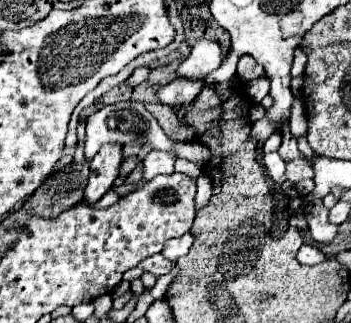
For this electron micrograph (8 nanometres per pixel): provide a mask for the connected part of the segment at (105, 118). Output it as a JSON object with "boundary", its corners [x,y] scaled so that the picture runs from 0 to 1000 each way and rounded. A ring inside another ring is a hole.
{"boundary":[[[365,310],[365,316],[330,316],[313,328],[296,328],[279,347],[268,347],[245,378],[245,495],[262,495],[291,446],[308,446],[308,440],[370,446],[382,433],[399,433],[405,446],[427,446],[433,458],[450,458],[450,464],[484,464],[501,452],[467,415],[467,402],[444,378],[444,365],[399,316]]]}

